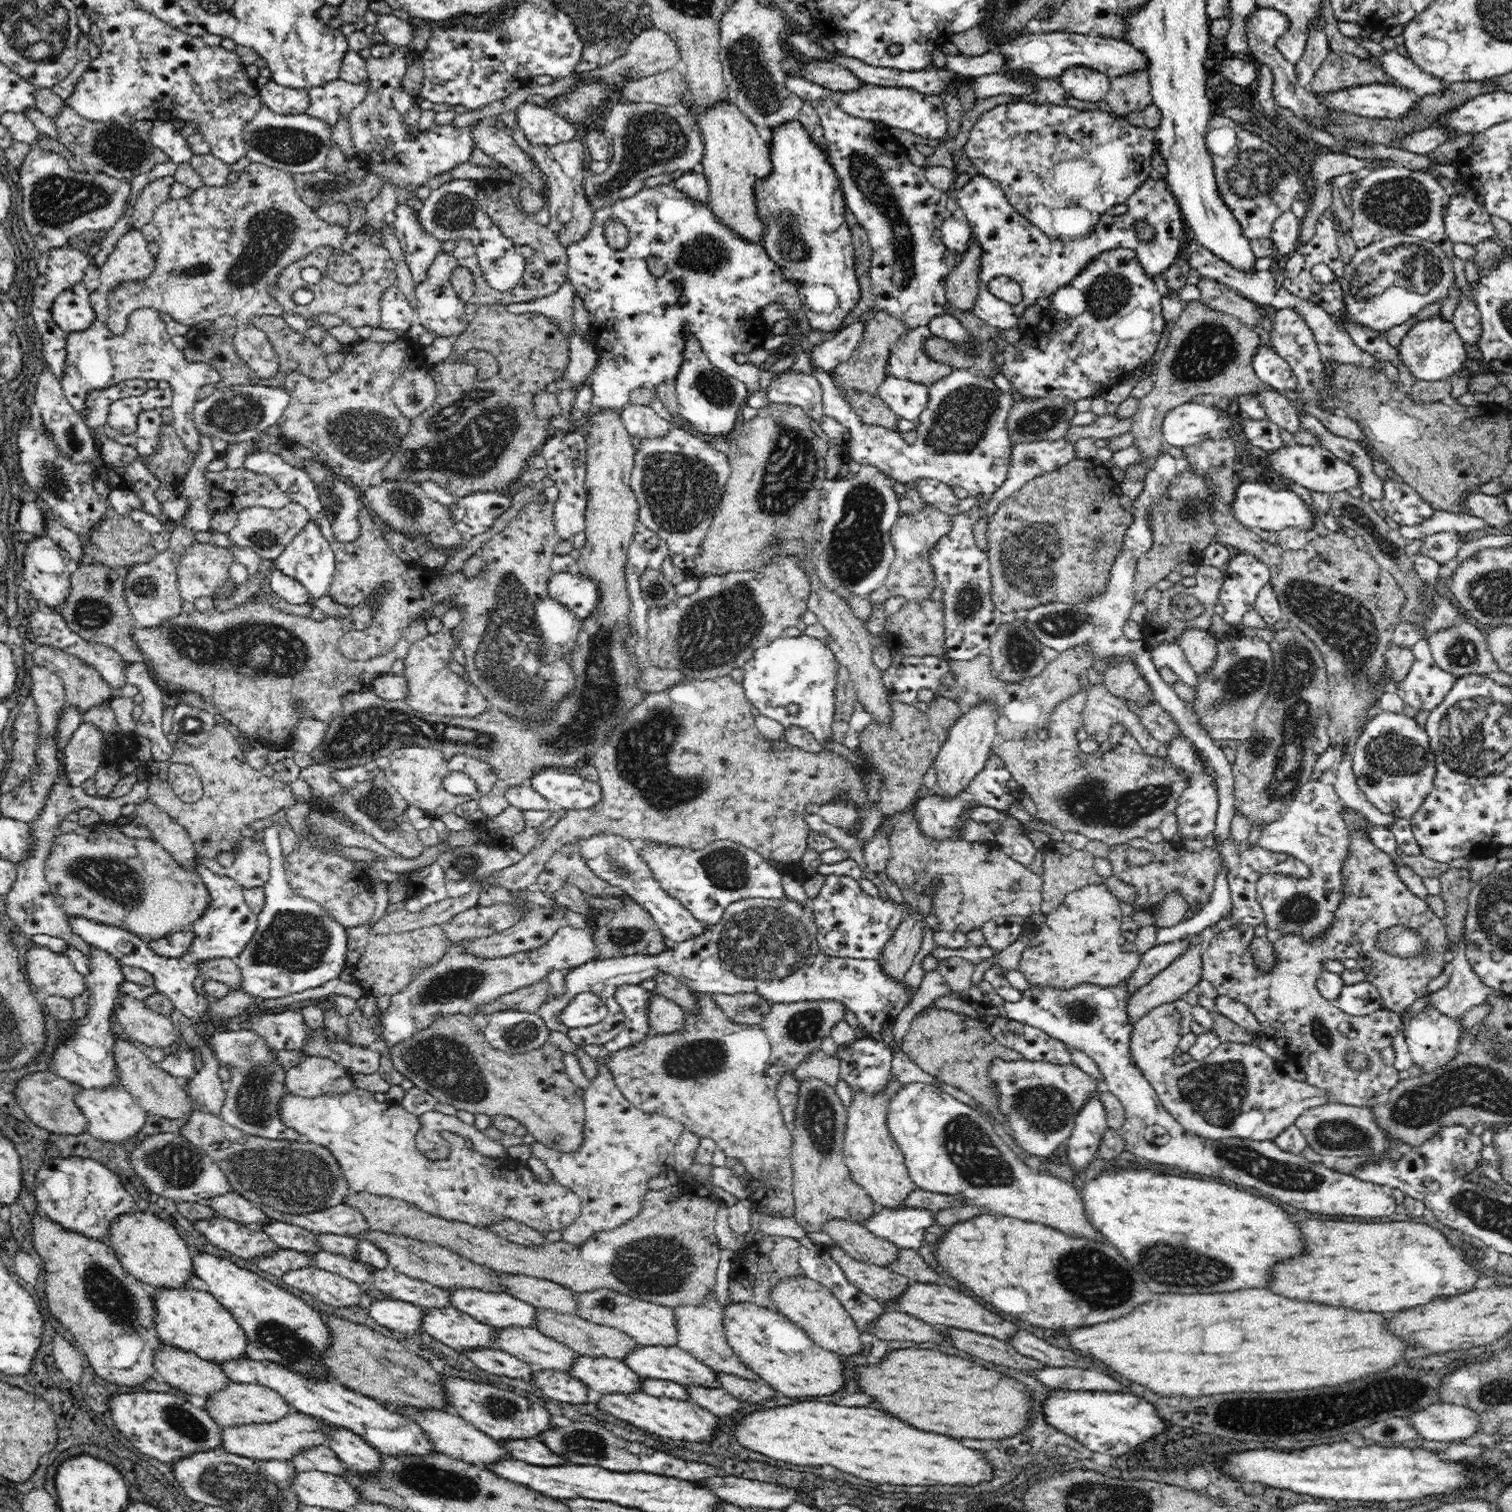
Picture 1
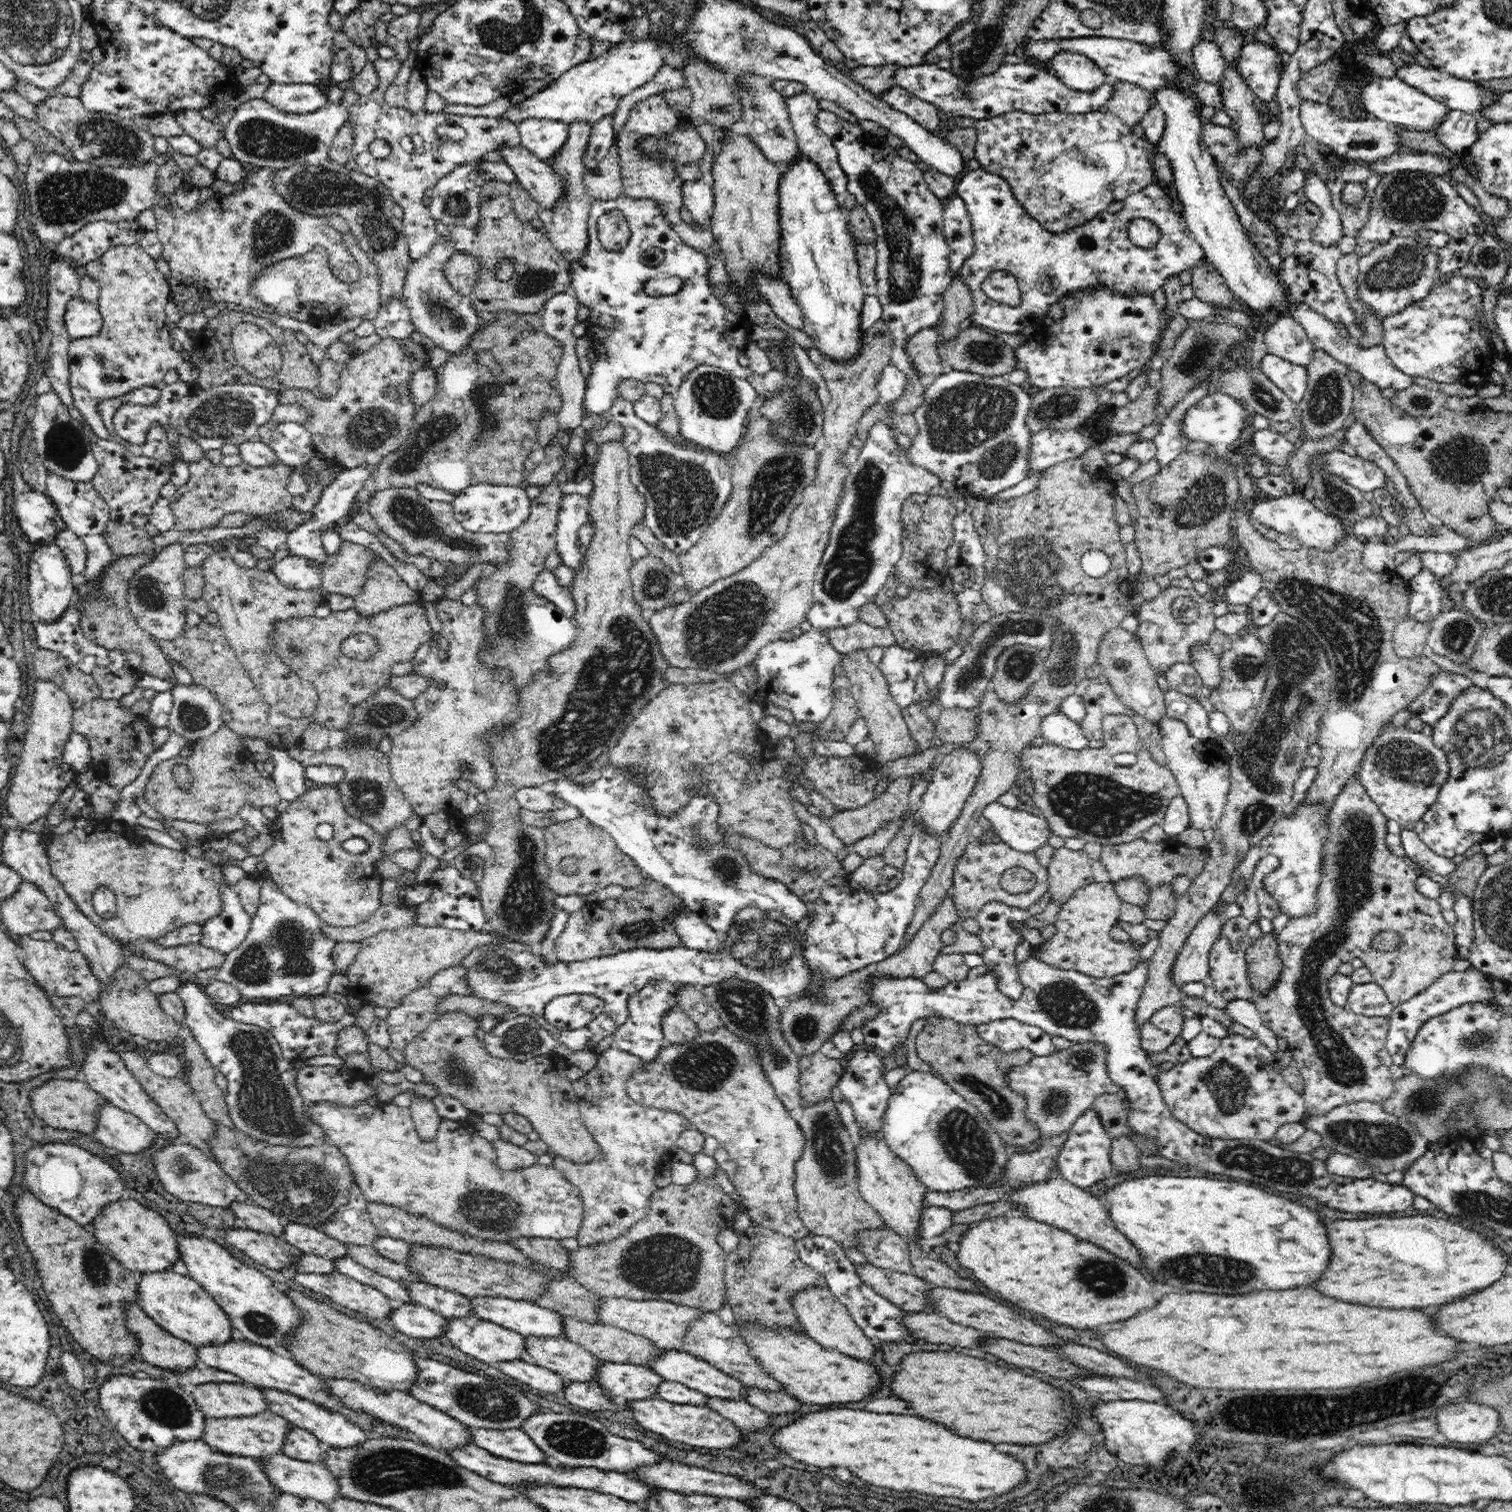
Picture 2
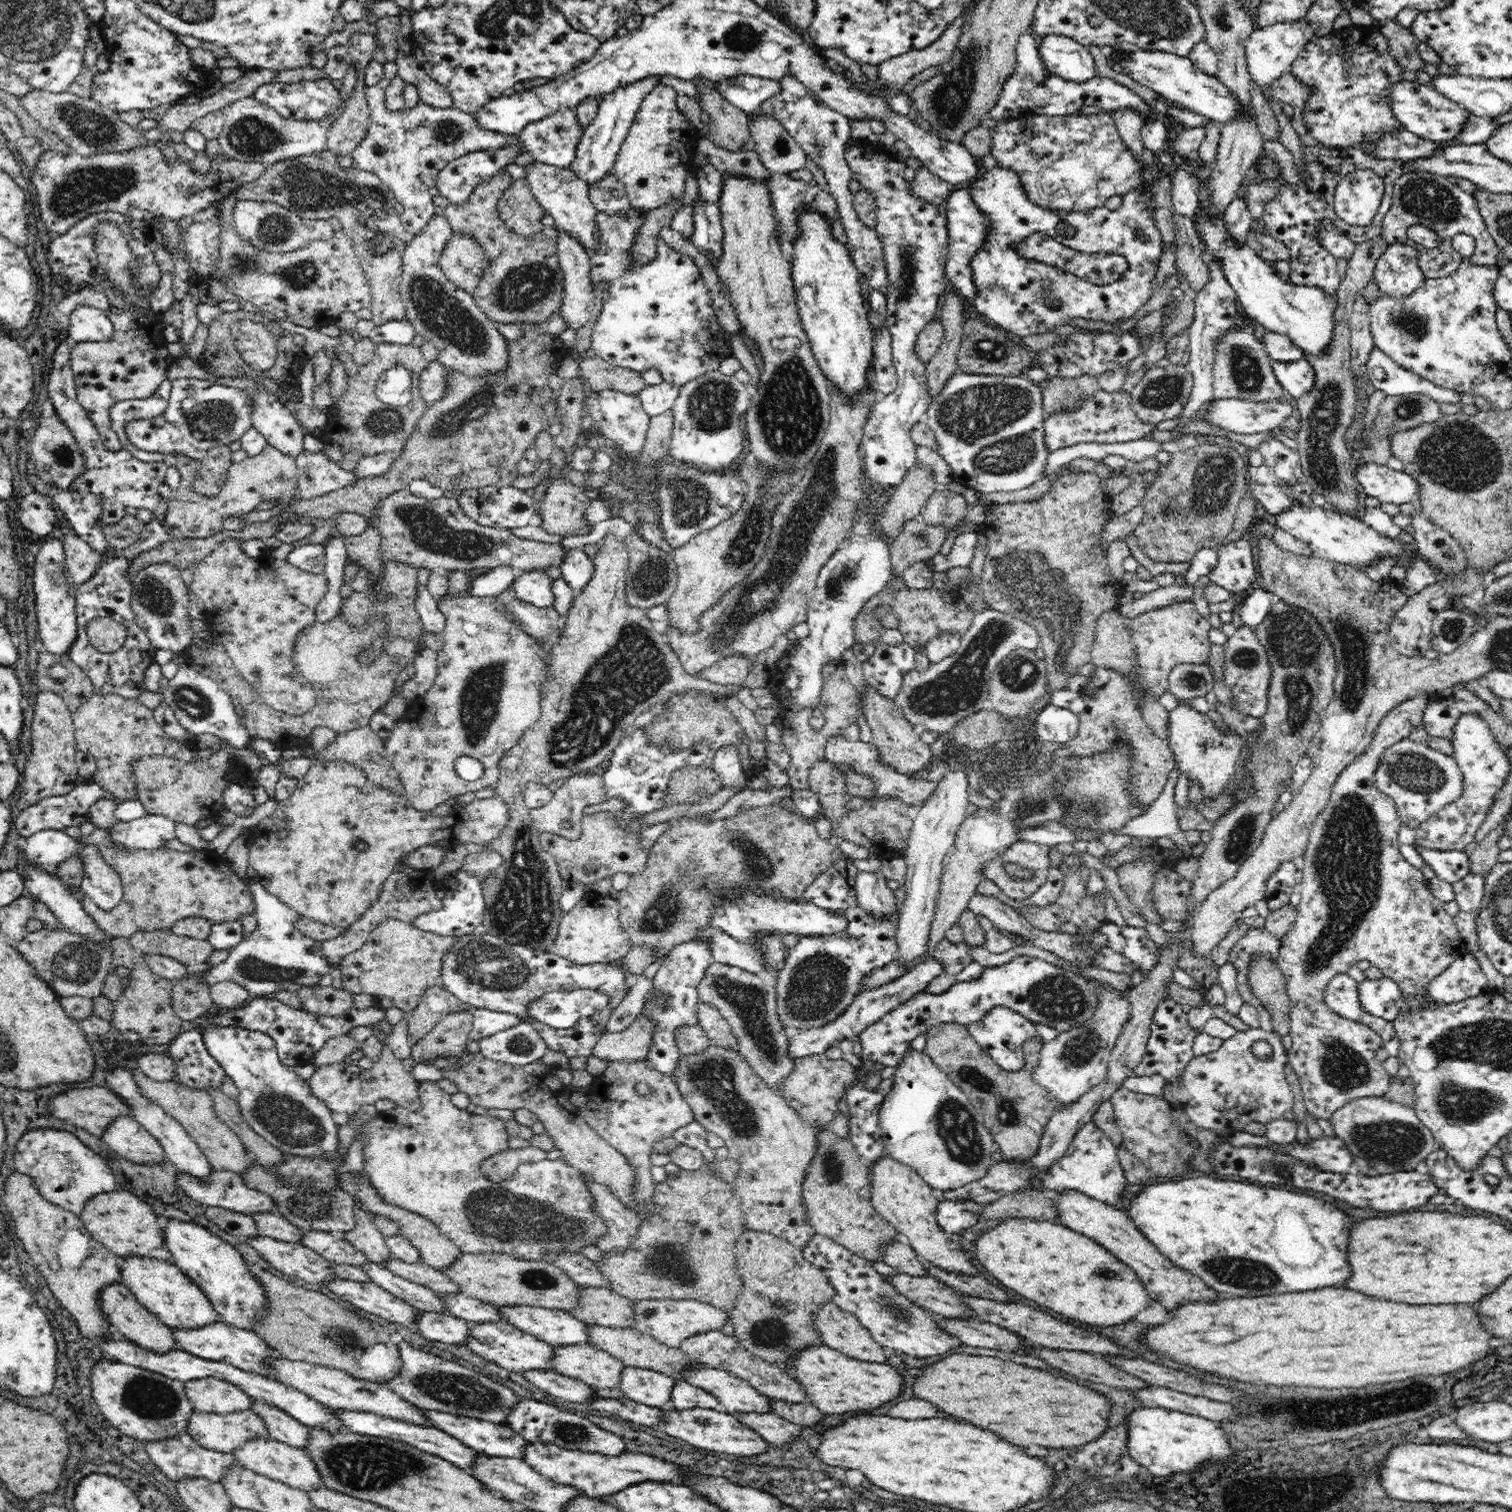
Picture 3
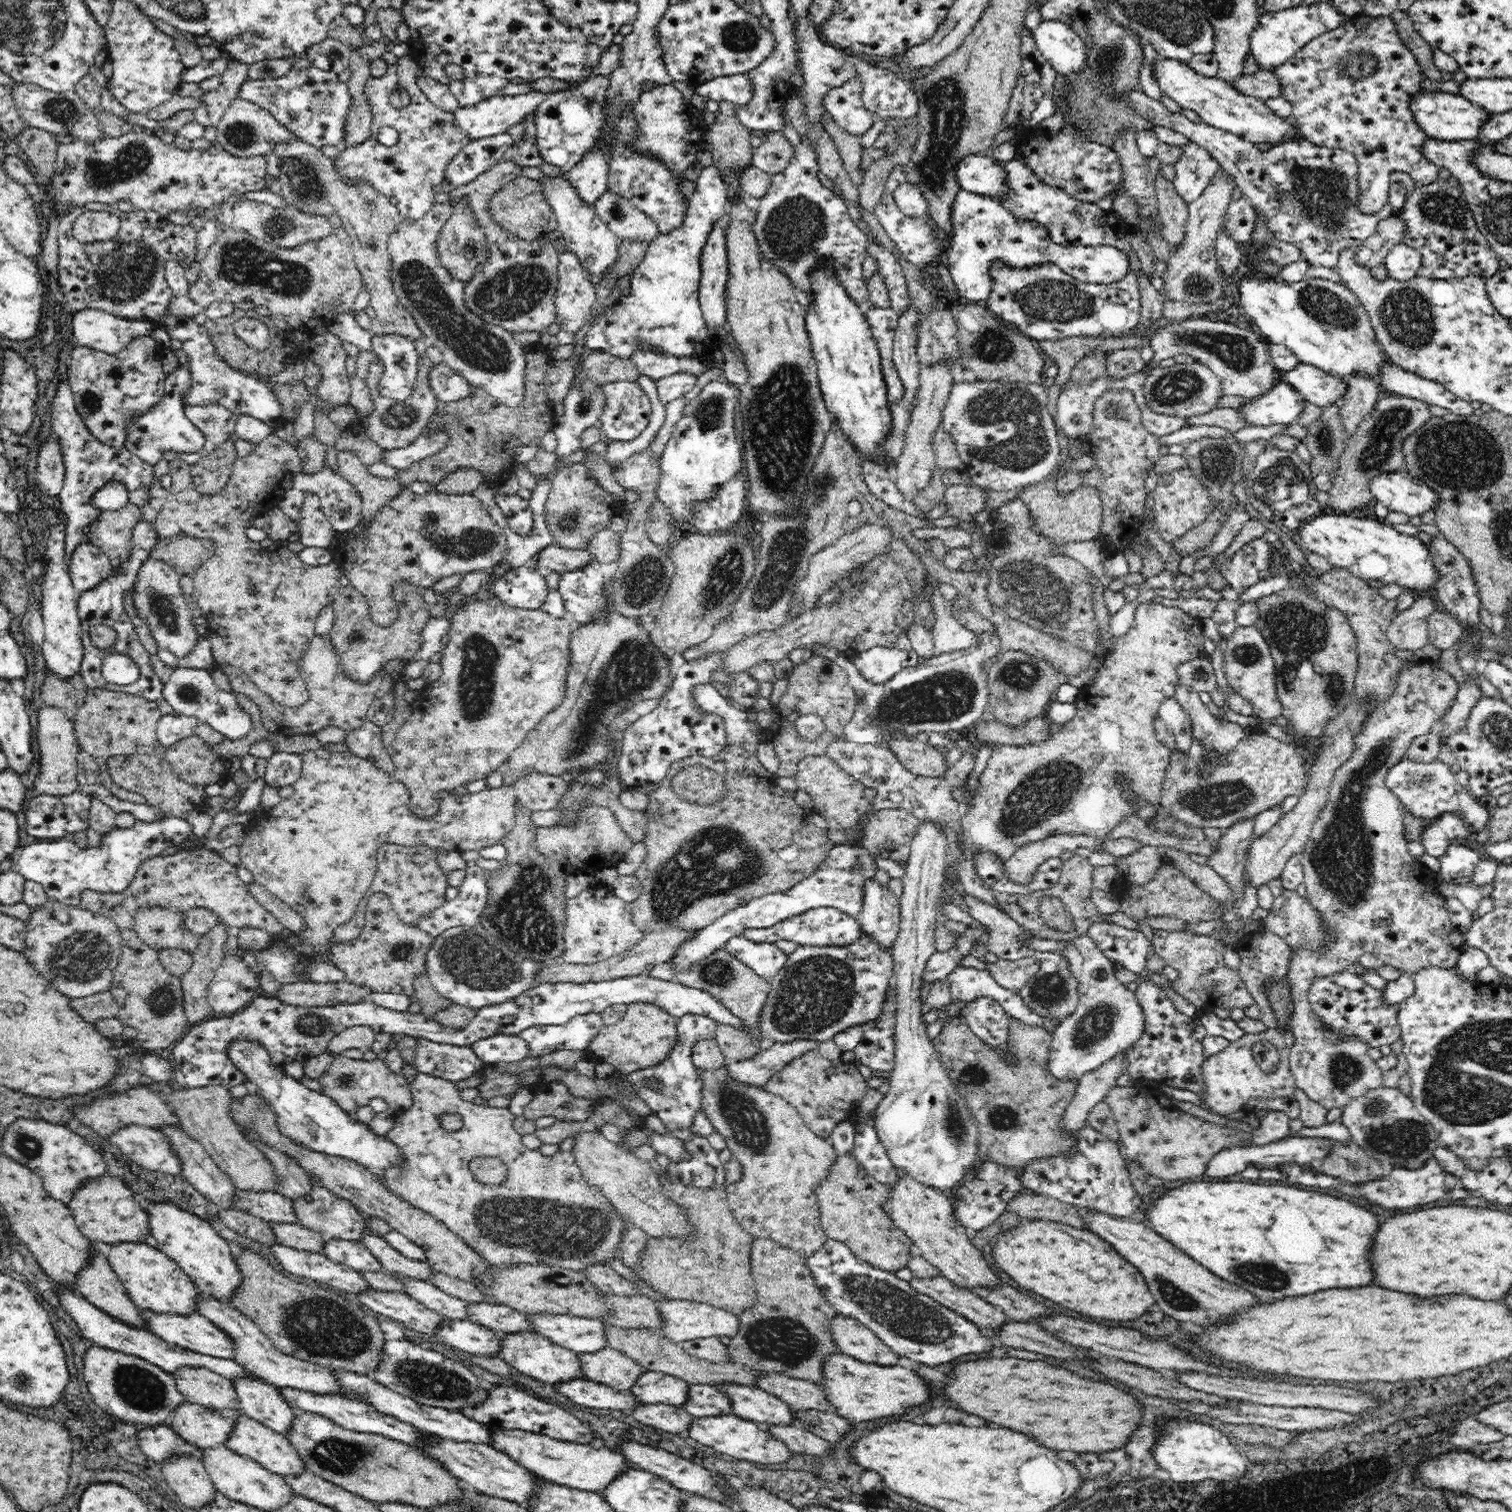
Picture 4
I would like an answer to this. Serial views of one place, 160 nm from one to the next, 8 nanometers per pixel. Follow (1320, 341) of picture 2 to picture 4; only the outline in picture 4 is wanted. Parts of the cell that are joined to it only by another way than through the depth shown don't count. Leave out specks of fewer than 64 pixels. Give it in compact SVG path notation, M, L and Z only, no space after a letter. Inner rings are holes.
M1391 363L1385 369L1385 374L1380 378L1383 380L1382 385L1387 394L1420 400L1429 406L1438 406L1460 416L1473 414L1470 403L1457 398L1452 392L1446 390L1442 384L1408 373L1396 364Z

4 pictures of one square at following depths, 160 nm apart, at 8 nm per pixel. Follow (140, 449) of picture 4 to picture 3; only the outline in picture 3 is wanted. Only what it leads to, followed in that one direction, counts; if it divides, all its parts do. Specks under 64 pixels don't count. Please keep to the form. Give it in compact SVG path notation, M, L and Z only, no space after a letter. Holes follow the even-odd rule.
M166 378L150 398L146 398L146 400L118 402L111 408L111 427L118 435L121 448L130 451L133 456L141 462L152 463L163 461L166 455L162 452L151 453L136 448L129 441L125 430L128 424L134 420L146 421L159 418L160 414L167 411L168 404L170 404L171 392L172 382Z

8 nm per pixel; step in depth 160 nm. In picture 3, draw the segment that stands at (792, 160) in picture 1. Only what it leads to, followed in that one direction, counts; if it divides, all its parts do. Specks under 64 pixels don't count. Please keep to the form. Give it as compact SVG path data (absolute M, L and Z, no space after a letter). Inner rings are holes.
M816 214L804 218L804 230L808 234L800 238L800 246L789 252L800 321L821 373L846 403L852 403L864 392L866 372L873 368L875 346L875 332L866 316L860 291L861 273L848 248L828 238L828 226Z

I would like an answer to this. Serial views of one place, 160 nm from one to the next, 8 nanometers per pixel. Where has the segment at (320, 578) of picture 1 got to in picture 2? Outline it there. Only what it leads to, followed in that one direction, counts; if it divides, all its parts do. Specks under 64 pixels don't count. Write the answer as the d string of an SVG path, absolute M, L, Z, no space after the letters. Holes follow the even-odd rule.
M357 467L354 469L344 469L343 472L337 476L327 487L322 489L320 500L316 506L311 510L311 518L306 519L300 526L291 530L287 534L287 546L289 555L299 555L303 558L314 559L320 565L326 562L328 553L324 550L322 537L343 521L346 521L352 514L352 502L356 498L358 491L372 476L376 467Z

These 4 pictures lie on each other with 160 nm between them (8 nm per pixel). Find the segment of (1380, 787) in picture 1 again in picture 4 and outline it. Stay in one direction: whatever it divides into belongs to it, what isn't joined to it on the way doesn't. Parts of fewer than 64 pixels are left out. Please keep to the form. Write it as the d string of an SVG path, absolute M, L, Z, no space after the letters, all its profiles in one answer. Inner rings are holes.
M1404 756L1403 760L1394 765L1386 776L1386 786L1394 792L1403 810L1420 819L1436 819L1439 815L1458 815L1465 825L1482 831L1491 821L1485 806L1480 805L1467 787L1458 783L1456 767L1448 766L1444 762L1433 760L1420 763Z

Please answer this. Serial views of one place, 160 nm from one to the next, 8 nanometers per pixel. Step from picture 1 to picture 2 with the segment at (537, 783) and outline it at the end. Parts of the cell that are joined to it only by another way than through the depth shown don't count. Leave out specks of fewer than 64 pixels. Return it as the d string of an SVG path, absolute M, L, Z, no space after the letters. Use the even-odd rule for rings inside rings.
M608 763L601 772L598 781L580 785L571 779L559 779L553 781L556 798L563 800L565 805L577 808L580 816L588 819L592 825L608 832L622 853L627 854L640 871L648 878L659 880L660 883L668 886L676 895L680 895L686 901L687 908L695 912L704 922L722 935L728 932L732 926L734 916L742 908L756 908L764 912L780 912L790 921L798 922L808 914L808 904L797 897L782 882L770 881L768 878L754 874L744 856L737 850L726 849L721 845L720 826L718 816L720 814L717 803L712 797L697 795L690 800L690 803L678 813L672 816L664 816L653 810L653 800L648 795L648 771L640 771L636 767L615 768ZM703 840L707 846L700 851L696 842Z

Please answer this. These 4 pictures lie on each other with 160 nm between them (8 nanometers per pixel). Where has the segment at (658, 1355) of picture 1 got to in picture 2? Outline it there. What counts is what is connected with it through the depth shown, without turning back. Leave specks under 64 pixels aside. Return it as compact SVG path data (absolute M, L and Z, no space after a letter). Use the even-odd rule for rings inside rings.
M664 1351L664 1354L660 1354L658 1358L650 1361L647 1367L654 1370L656 1374L663 1375L666 1381L679 1382L692 1390L705 1394L706 1397L726 1401L746 1400L747 1398L747 1391L742 1382L732 1378L731 1375L726 1374L724 1371L718 1370L709 1362L684 1351Z

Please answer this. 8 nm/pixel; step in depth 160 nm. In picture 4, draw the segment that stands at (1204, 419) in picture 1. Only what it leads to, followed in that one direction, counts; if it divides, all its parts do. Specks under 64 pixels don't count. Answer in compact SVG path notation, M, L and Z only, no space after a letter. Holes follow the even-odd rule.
M1280 380L1264 395L1240 406L1241 417L1248 426L1270 426L1295 422L1307 403L1292 384Z

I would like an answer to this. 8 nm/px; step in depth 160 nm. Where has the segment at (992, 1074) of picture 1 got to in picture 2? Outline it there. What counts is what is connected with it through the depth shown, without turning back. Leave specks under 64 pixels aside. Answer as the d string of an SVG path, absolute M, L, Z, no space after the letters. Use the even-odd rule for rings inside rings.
M1098 1039L1069 1042L1064 1050L1050 1056L1034 1056L1026 1065L1007 1071L1010 1087L1027 1099L1027 1119L1039 1127L1040 1137L1070 1131L1076 1119L1094 1104L1102 1094L1122 1091L1112 1082L1107 1066L1107 1046Z

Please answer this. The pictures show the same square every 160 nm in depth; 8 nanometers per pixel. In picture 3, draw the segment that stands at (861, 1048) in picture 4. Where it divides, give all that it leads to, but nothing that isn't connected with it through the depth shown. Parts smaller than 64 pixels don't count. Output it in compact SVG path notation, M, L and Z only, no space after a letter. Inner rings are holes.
M1016 957L1002 966L983 967L979 979L957 982L942 994L925 990L915 994L859 1034L862 1045L860 1056L872 1067L898 1066L901 1056L916 1036L943 1023L968 1026L984 1018L994 1006L1005 1006L1035 1024L1046 1024L1064 1032L1088 1022L1096 995L1093 982L1077 973L1042 958Z

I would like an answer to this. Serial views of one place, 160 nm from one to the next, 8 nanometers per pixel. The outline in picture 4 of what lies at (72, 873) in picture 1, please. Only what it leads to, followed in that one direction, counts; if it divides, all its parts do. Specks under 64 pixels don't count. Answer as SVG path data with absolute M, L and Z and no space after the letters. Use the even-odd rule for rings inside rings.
M193 847L176 854L147 858L138 866L130 886L122 892L102 894L96 890L84 890L80 894L77 907L90 910L96 915L106 915L117 924L122 936L124 931L128 932L135 926L136 912L148 906L177 909L182 913L190 908L207 908L214 912L221 922L227 923L228 929L232 932L248 926L264 928L270 935L277 937L280 935L288 938L294 935L248 892L246 886L238 877L237 868L224 861L217 852L206 850L204 847Z

